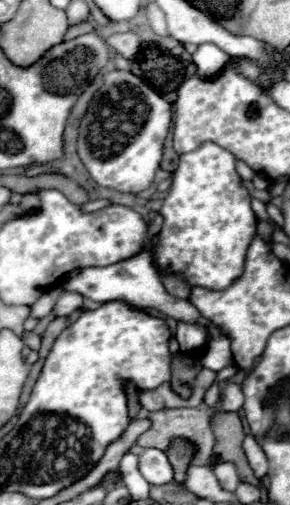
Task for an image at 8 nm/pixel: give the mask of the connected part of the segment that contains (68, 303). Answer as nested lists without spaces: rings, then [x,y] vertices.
[[[64,291],[62,297],[54,305],[56,315],[70,315],[76,309],[84,309],[84,301],[82,301],[82,297],[78,293],[68,293],[68,291]]]

